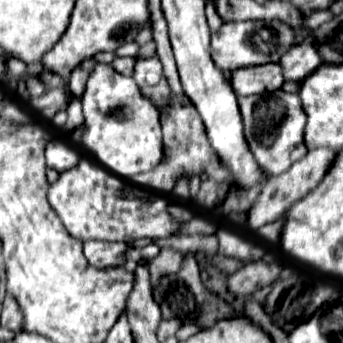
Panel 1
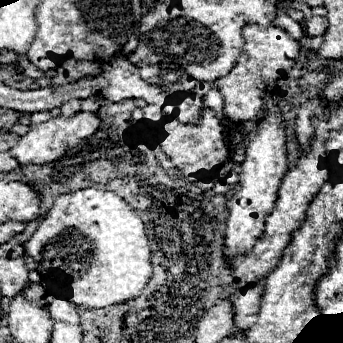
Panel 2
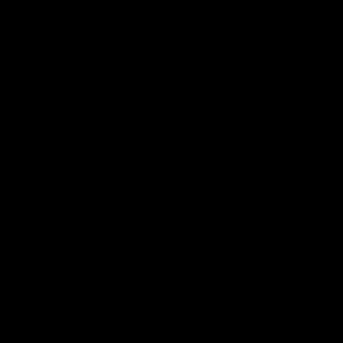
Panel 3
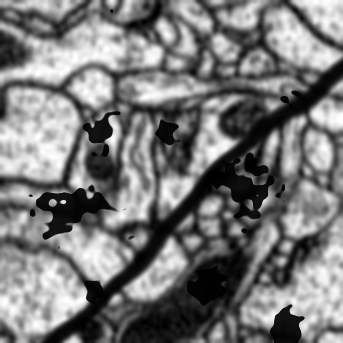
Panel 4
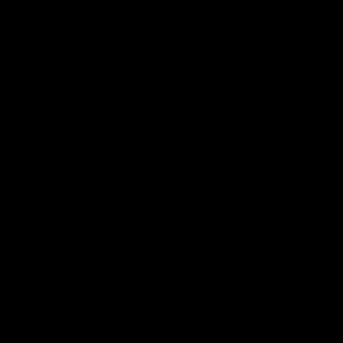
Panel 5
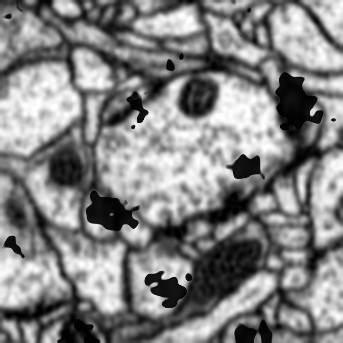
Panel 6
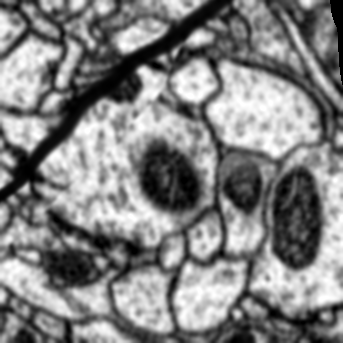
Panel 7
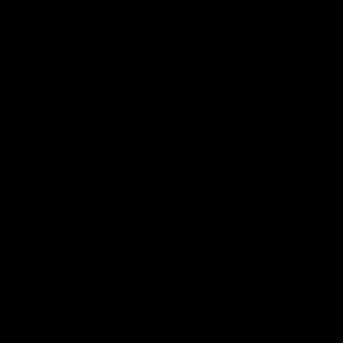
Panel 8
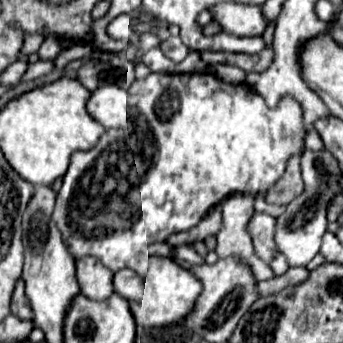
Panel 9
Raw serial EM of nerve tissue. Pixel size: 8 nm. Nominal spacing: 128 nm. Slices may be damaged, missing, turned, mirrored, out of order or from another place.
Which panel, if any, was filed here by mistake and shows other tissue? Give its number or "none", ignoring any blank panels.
2

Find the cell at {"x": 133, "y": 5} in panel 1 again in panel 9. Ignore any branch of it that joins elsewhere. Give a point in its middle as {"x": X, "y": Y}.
{"x": 328, "y": 68}

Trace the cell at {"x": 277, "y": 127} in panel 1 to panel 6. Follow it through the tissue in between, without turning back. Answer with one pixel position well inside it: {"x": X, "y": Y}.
{"x": 57, "y": 180}

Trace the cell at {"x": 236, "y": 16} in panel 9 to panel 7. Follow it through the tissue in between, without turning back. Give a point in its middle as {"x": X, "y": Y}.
{"x": 145, "y": 33}

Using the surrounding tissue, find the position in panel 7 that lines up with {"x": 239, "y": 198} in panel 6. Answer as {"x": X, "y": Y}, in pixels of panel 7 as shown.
{"x": 71, "y": 215}

